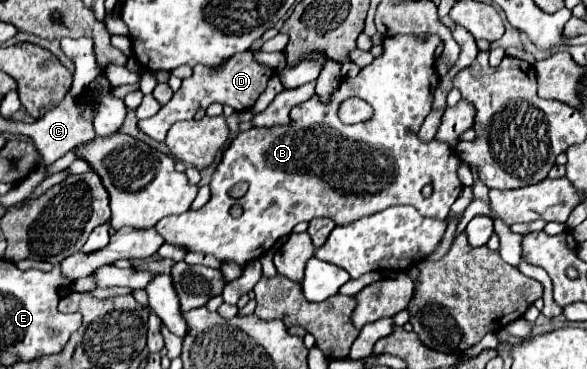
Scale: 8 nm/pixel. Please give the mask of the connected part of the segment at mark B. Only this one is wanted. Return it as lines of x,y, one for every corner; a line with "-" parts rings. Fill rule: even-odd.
414,36
386,38
384,54
362,68
356,78
342,80
330,104
322,104
312,96
290,112
290,124
240,132
212,176
210,202
200,210
162,218
156,224
158,234
168,244
182,246
188,252
212,254
222,262
232,260
246,266
270,250
280,236
290,234
298,222
310,222
320,216
346,224
388,206
410,204
422,216
444,220
462,192
462,182
456,174
460,156
444,142
422,142
418,138
438,86
434,56
438,46
438,36
428,36
426,42
-
348,96
362,98
374,108
370,122
354,126
340,122
338,108
-
356,146
374,150
374,164
356,170
-
238,182
248,182
250,188
244,198
232,200
228,190
-
426,184
432,184
428,198
422,196
-
234,204
240,204
244,210
240,218
230,216

